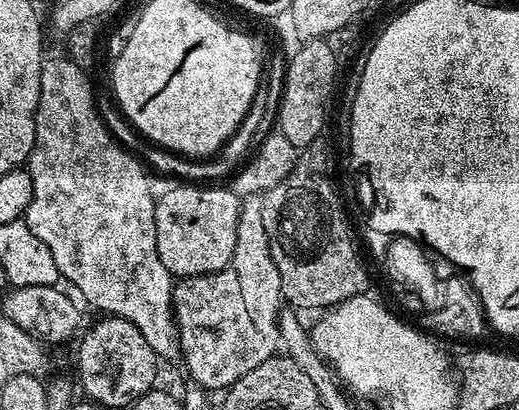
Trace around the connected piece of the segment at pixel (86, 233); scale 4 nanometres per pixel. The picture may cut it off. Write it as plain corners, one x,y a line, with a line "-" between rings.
62,58
62,60
46,59
41,65
41,85
39,86
39,106
35,114
35,146
31,150
27,161
27,171
31,178
31,202
27,206
23,219
26,222
39,242
43,242
51,250
51,255
55,258
55,266
60,272
62,281
70,280
75,287
81,291
81,296
93,308
98,308
98,313
127,318
127,322
135,322
139,326
139,334
147,338
147,346
162,361
177,360
181,354
181,345
177,342
177,326
173,323
173,285
175,277
159,262
159,252
155,246
155,191
149,185
149,176
146,165
140,159
137,160
125,148
120,148
113,141
111,133
105,129
105,124
101,121
101,116
97,113
97,100
93,97
93,84
89,81
90,73
77,65
74,60

